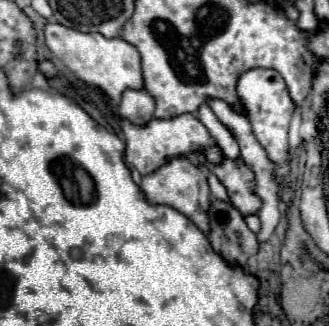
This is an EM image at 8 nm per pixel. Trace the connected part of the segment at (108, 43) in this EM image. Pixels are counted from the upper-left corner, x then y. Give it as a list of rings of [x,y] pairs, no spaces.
[[[48,22],[44,26],[46,46],[52,56],[60,60],[68,70],[72,70],[78,80],[88,86],[100,86],[110,100],[110,106],[118,106],[122,92],[126,88],[142,88],[142,70],[140,70],[140,54],[134,46],[130,46],[122,38],[104,38],[102,34],[84,34],[72,28],[66,28],[58,22]]]

